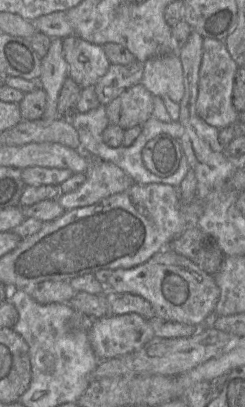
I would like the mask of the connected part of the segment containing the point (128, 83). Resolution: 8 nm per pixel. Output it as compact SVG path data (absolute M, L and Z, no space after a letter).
M135 60L128 65L111 64L106 74L94 85L100 105L106 106L120 93L141 82L144 62Z

